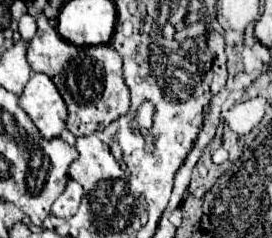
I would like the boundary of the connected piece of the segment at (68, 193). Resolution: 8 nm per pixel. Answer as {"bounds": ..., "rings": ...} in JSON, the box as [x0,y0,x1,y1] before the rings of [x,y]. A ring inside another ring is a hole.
{"bounds":[52,181,84,219],"rings":[[[68,181],[64,193],[62,193],[62,195],[54,201],[54,205],[52,205],[52,215],[62,217],[62,219],[72,217],[72,215],[78,211],[78,205],[80,205],[82,195],[84,195],[82,185],[76,183],[76,181]]]}

